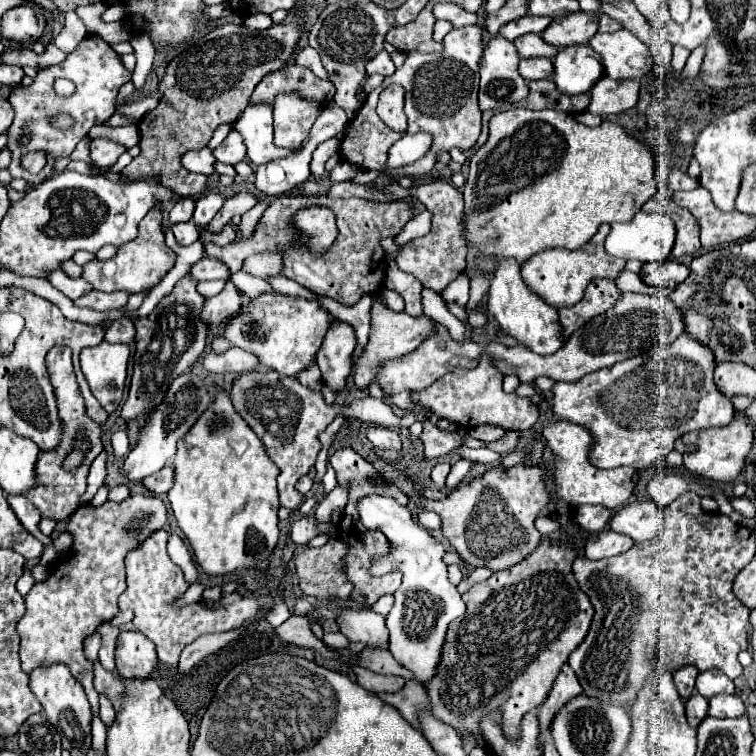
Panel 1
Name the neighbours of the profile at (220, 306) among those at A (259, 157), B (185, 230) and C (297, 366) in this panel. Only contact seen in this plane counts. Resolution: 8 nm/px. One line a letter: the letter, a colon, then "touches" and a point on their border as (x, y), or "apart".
A: apart
B: apart
C: touches (231, 315)

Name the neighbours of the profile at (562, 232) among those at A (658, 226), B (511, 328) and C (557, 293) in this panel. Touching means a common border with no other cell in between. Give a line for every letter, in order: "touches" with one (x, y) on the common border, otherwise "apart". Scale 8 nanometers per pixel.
A: touches (629, 221)
B: touches (505, 258)
C: touches (567, 249)

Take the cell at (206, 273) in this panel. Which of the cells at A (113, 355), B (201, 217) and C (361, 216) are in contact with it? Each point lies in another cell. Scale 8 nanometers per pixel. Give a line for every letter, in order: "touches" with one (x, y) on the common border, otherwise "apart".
A: apart
B: apart
C: touches (219, 260)

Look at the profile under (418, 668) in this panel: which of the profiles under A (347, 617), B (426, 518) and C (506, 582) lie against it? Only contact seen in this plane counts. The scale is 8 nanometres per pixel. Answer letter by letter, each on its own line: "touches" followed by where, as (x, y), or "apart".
A: touches (388, 632)
B: touches (419, 522)
C: touches (445, 638)

